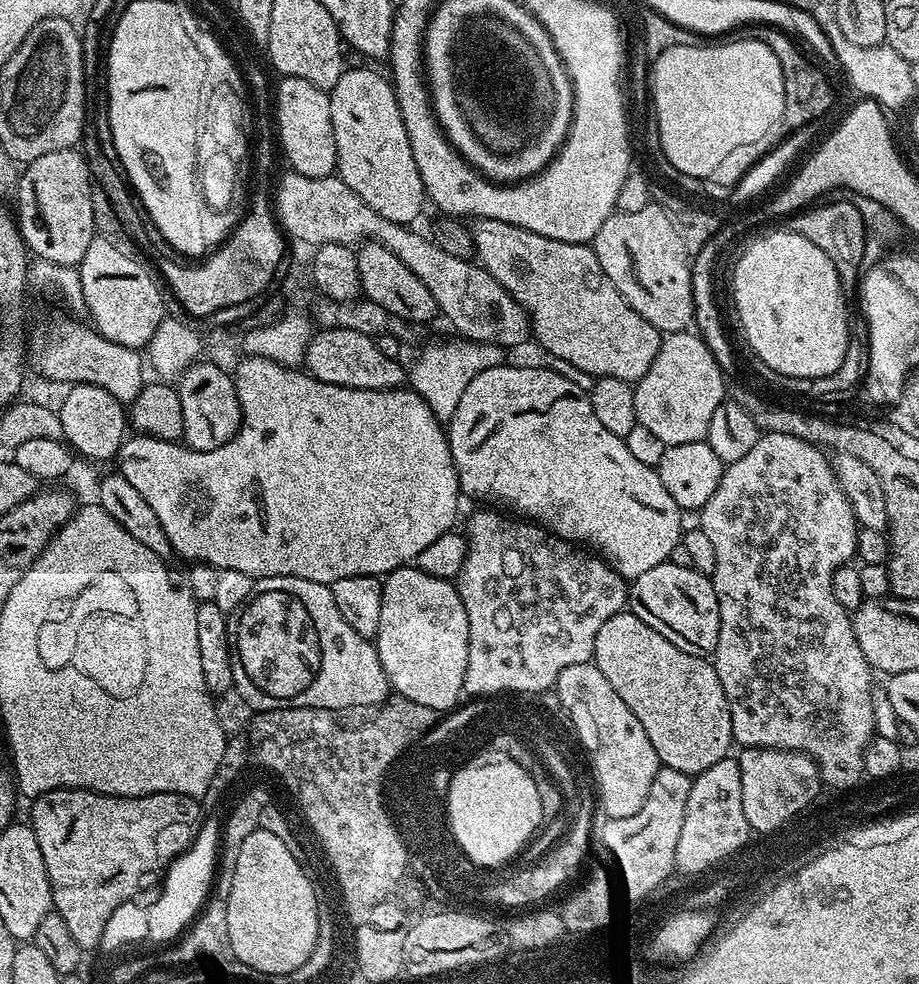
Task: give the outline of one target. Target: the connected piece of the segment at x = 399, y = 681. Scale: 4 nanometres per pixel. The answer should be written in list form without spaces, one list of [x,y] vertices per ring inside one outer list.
[[[415,566],[395,568],[383,577],[382,583],[382,618],[378,622],[378,634],[374,637],[374,643],[378,658],[382,662],[382,670],[386,670],[391,691],[397,697],[414,702],[418,706],[430,706],[430,710],[437,714],[455,709],[455,704],[464,692],[470,642],[466,606],[462,606],[462,598],[455,583],[434,578]]]

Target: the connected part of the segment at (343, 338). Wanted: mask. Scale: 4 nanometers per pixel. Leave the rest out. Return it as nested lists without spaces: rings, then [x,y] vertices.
[[[320,328],[308,341],[303,365],[309,376],[334,386],[358,390],[386,390],[405,383],[404,368],[397,358],[386,358],[373,337],[358,334],[358,330]]]

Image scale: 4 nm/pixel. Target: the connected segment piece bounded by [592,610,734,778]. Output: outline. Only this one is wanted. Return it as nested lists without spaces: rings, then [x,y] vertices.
[[[625,610],[614,614],[598,630],[592,660],[606,682],[614,686],[618,698],[630,706],[634,718],[642,722],[642,730],[646,730],[646,738],[650,738],[663,767],[682,770],[694,778],[731,753],[730,702],[726,702],[726,690],[718,682],[711,659],[678,650],[674,642]]]

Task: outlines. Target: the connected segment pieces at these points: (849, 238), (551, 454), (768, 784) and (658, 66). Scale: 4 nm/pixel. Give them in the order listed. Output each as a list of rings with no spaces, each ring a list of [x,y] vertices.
[[[851,199],[836,200],[833,204],[824,203],[828,202],[817,203],[815,206],[809,206],[787,217],[786,228],[787,231],[802,234],[802,238],[807,238],[809,242],[814,242],[814,246],[818,246],[818,250],[822,250],[826,254],[826,258],[830,258],[830,262],[834,262],[834,270],[840,279],[840,289],[845,294],[852,294],[857,291],[858,281],[862,276],[860,263],[862,262],[863,247],[866,246],[866,232],[863,229],[862,217]]]
[[[505,362],[482,370],[466,386],[458,410],[447,421],[446,431],[465,497],[485,500],[485,505],[507,510],[547,528],[554,536],[587,546],[607,560],[625,581],[636,580],[638,574],[665,563],[674,546],[681,543],[682,510],[662,486],[659,471],[638,462],[626,450],[624,437],[610,434],[598,422],[587,391],[551,368],[518,369]]]
[[[746,748],[739,753],[738,759],[742,770],[742,810],[746,810],[749,829],[756,831],[757,828],[760,834],[783,829],[804,807],[813,803],[819,788],[822,788],[816,764],[800,752],[783,752],[781,748]]]
[[[737,38],[729,44],[704,44],[697,43],[694,46],[670,46],[670,50],[662,50],[650,64],[650,104],[656,107],[656,125],[654,131],[661,135],[659,151],[664,152],[663,159],[674,170],[680,171],[686,178],[692,176],[702,176],[708,178],[712,170],[718,165],[718,162],[730,153],[730,150],[737,149],[738,146],[759,145],[764,139],[763,136],[771,130],[775,124],[781,123],[784,115],[784,103],[786,102],[786,82],[782,78],[782,66],[778,66],[778,58],[774,55],[774,50],[770,46],[762,46],[762,42],[757,40],[746,40]]]

